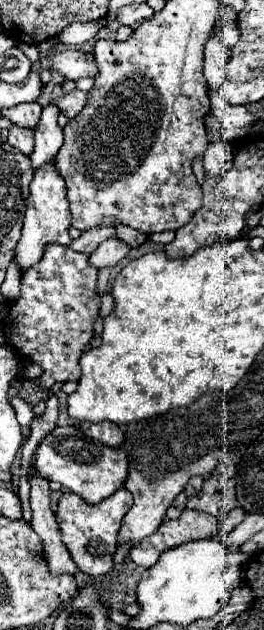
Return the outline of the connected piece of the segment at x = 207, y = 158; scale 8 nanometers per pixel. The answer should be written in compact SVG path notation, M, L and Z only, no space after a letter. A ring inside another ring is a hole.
M225 141L211 143L203 153L203 169L207 177L221 177L233 165L233 149Z

